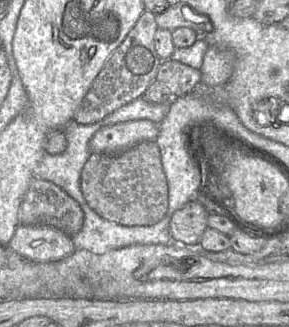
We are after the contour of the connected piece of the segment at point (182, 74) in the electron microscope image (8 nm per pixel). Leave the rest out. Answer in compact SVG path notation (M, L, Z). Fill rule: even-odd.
M163 60L156 80L170 93L170 98L178 98L191 93L201 82L201 71L175 60Z

